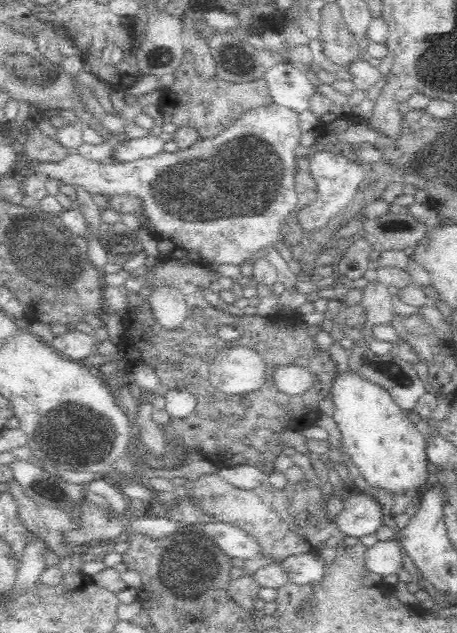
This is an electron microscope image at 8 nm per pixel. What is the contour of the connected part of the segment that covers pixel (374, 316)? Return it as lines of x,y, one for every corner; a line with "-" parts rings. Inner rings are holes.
378,280
367,283
362,288
363,297
360,302
365,310
364,327
381,325
381,323
390,323
394,317
394,307
391,302
391,294
387,286
381,284

